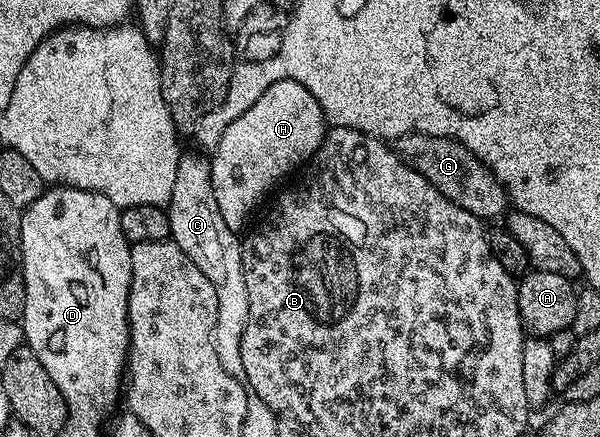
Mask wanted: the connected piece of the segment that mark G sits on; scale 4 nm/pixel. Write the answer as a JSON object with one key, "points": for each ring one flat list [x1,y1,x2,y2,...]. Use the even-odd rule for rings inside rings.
{"points":[[411,132,400,137,398,155,402,162,406,162,406,166,410,166,410,170,418,170,418,174,422,174,422,178,426,178,426,182,438,190,438,194,450,198,454,206,462,206,462,210,480,217,481,221,489,222,495,216,503,217,509,211,508,191,500,179,473,152,466,150,462,142,445,136]]}

